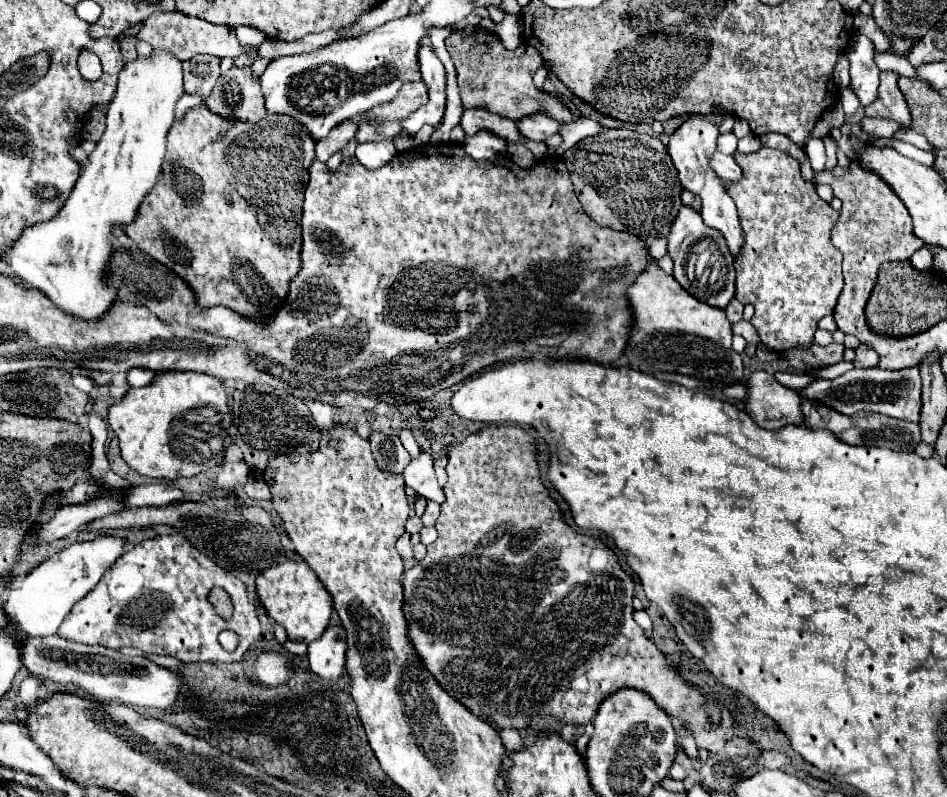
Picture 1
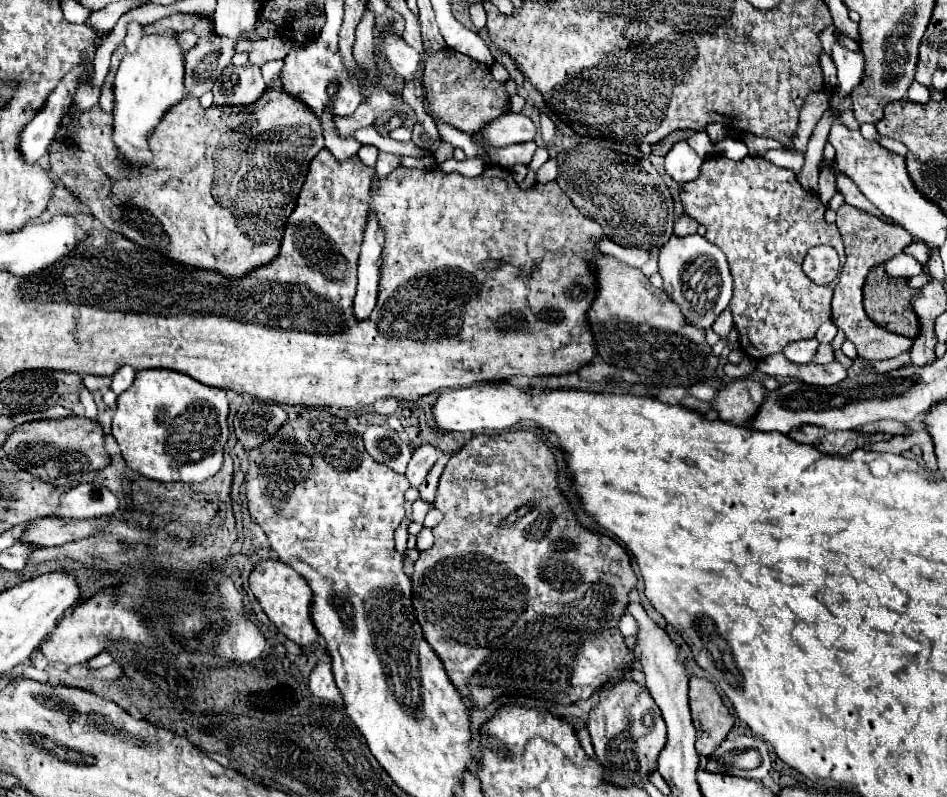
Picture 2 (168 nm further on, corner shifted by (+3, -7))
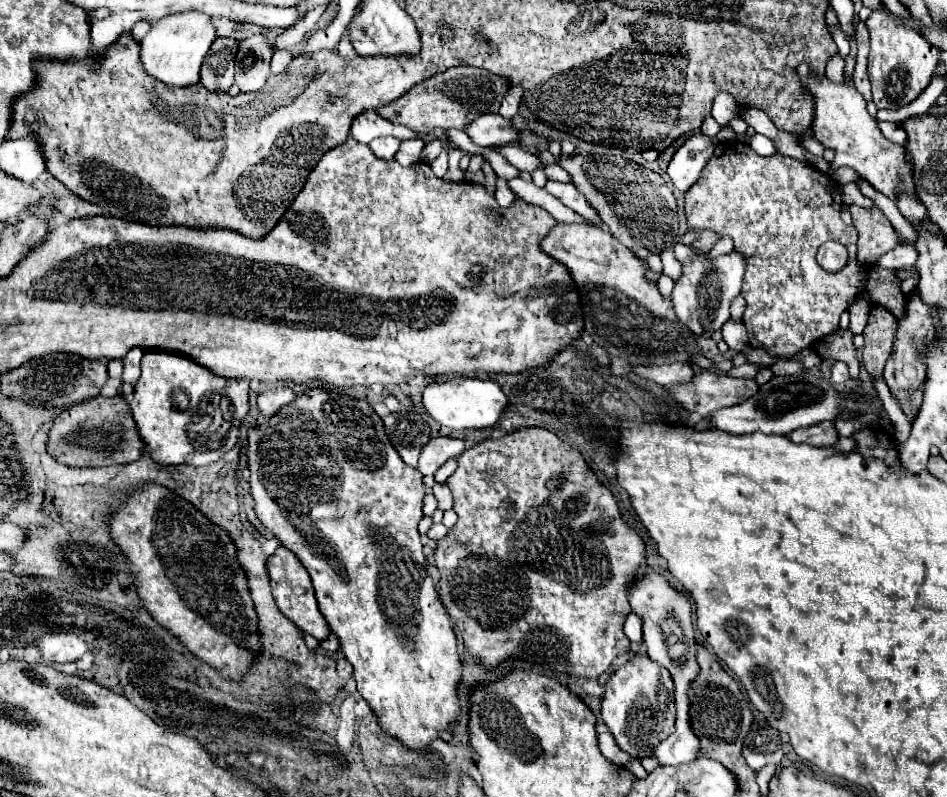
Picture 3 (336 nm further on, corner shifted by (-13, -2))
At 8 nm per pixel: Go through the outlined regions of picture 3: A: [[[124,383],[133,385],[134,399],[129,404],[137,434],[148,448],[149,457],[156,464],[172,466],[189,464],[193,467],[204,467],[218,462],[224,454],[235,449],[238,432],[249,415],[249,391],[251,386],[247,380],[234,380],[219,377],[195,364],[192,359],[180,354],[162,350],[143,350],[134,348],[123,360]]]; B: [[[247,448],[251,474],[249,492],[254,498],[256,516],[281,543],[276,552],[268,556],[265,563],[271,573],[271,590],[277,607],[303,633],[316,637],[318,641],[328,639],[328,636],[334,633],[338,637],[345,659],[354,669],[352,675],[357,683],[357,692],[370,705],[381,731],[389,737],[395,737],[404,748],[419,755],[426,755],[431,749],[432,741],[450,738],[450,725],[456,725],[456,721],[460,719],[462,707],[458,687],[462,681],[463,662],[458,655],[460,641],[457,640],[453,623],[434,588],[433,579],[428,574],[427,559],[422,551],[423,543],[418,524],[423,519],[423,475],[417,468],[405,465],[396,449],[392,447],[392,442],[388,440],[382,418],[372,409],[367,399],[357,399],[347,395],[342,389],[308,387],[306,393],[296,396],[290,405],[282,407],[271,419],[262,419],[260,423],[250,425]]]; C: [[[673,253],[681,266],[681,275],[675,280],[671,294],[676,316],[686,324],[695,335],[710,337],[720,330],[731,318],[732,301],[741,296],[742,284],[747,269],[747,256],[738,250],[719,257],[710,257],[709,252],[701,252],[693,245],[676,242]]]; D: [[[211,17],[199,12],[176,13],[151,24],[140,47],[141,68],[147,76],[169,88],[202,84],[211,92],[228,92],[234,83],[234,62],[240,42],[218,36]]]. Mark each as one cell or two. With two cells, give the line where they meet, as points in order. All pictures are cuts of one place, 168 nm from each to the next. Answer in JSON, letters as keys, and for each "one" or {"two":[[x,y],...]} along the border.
{"A":{"two":[[146,351],[140,359],[140,374],[133,386]]},"B":{"two":[[281,546],[285,546],[305,567],[314,588],[314,596],[319,612],[331,632]]},"C":"one","D":{"two":[[217,35],[202,60],[199,73],[200,83]]}}

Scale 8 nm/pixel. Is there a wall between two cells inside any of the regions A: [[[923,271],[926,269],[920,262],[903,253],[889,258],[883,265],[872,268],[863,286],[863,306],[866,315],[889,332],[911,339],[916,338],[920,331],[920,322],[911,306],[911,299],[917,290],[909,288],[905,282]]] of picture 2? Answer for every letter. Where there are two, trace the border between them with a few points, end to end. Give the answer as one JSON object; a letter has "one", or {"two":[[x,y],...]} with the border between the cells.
{"A":{"two":[[883,265],[884,270],[888,274],[905,279]]}}

